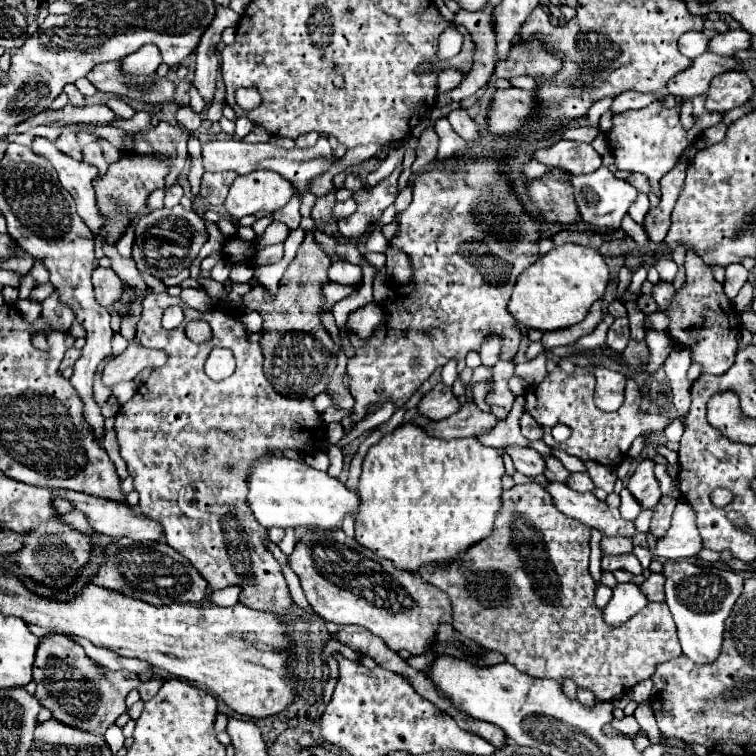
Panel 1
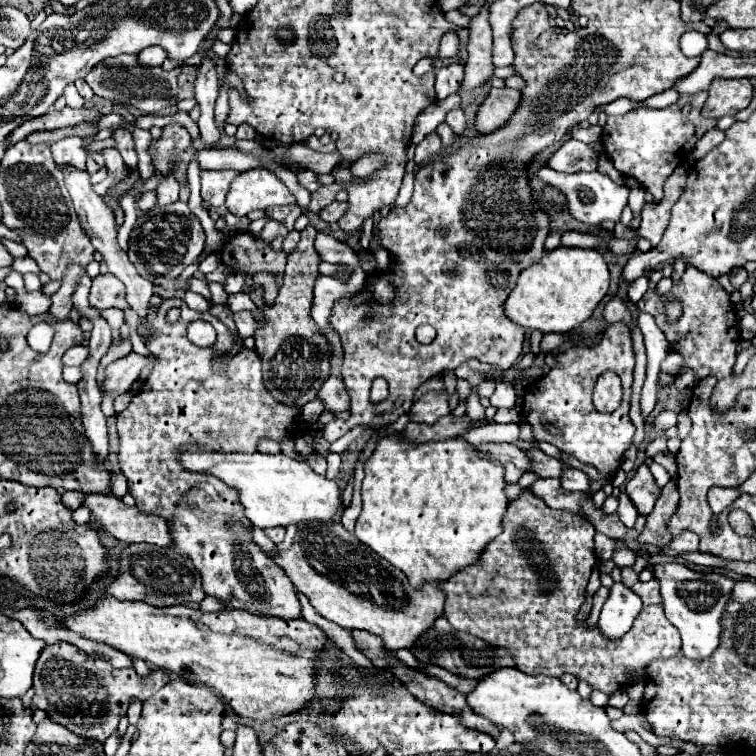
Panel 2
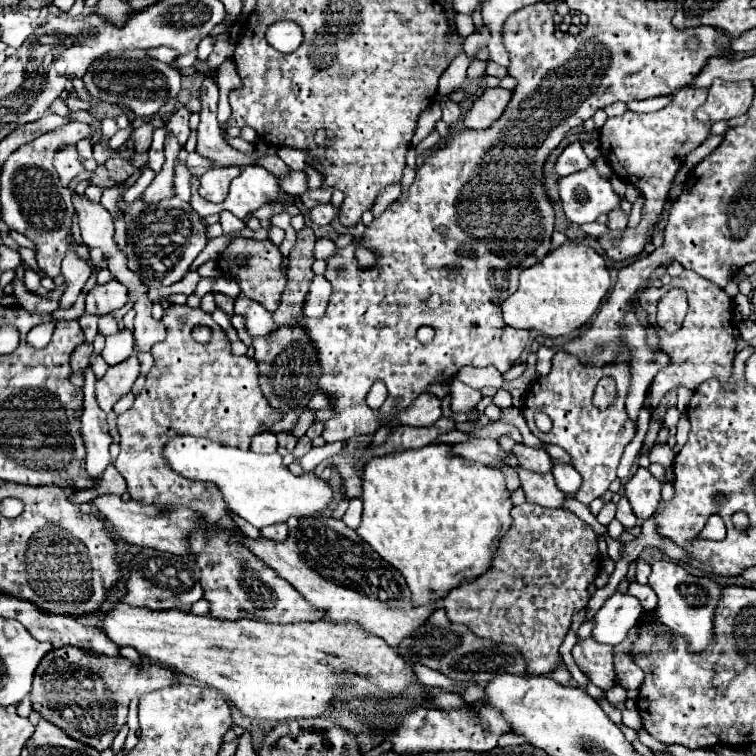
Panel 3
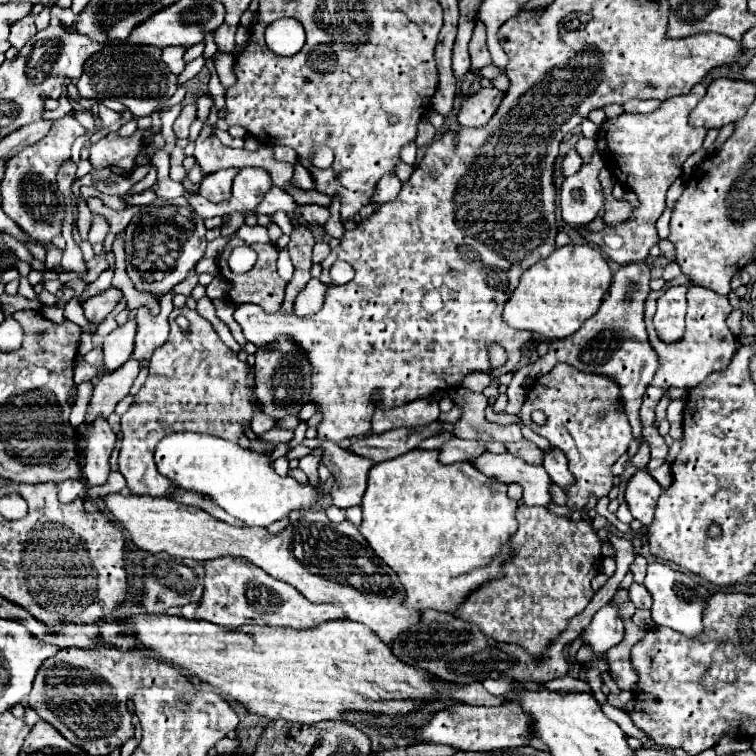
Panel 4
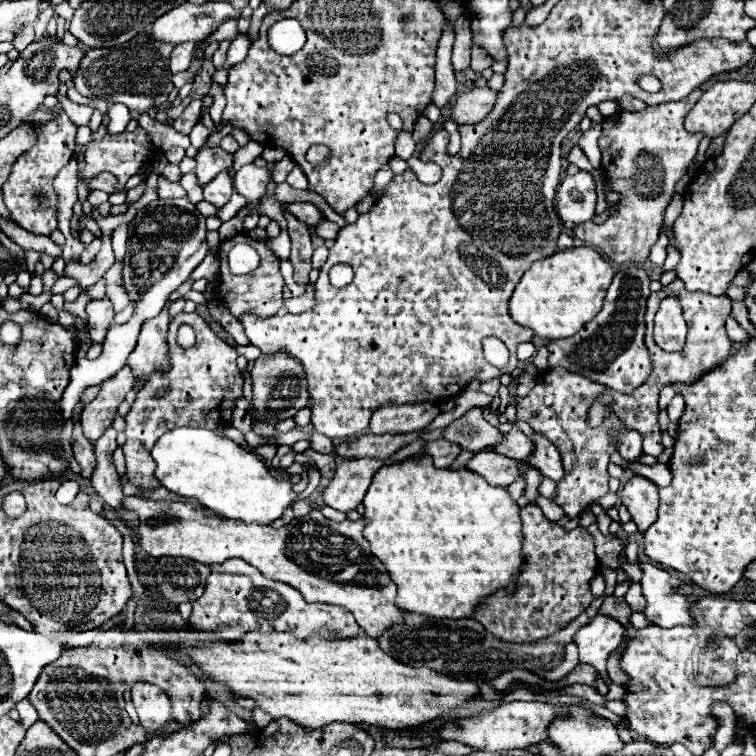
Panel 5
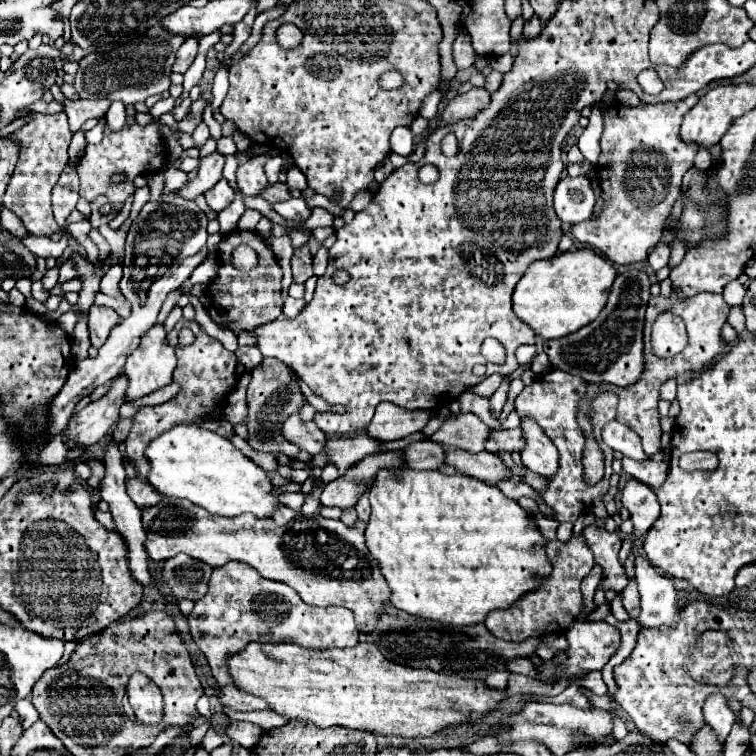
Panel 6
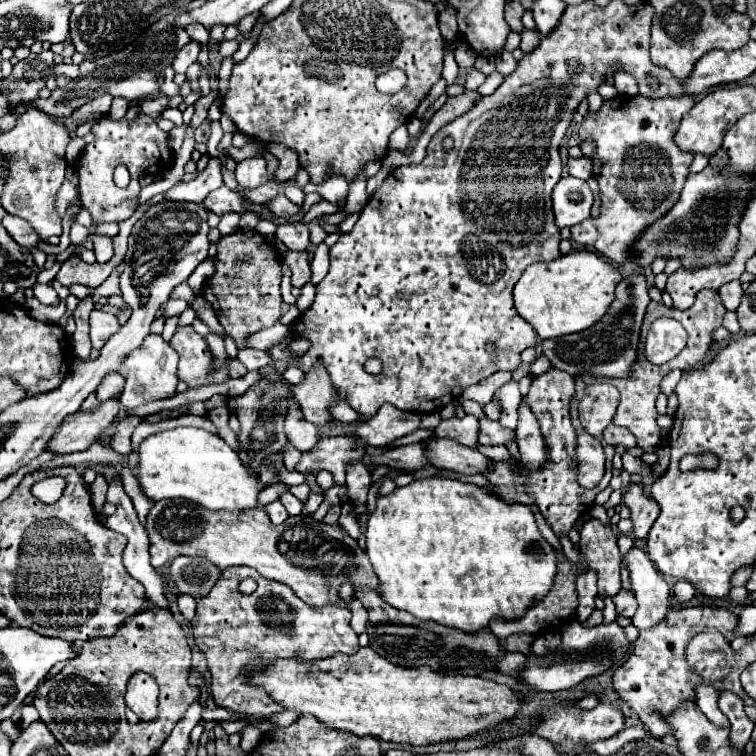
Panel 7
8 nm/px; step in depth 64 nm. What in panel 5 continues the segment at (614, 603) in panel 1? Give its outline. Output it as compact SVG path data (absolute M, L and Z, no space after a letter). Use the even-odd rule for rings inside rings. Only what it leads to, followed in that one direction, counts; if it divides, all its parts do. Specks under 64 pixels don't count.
M596 614L590 624L582 626L580 632L574 634L574 642L580 648L580 662L594 666L606 678L606 660L612 650L616 650L622 642L624 626L606 614Z

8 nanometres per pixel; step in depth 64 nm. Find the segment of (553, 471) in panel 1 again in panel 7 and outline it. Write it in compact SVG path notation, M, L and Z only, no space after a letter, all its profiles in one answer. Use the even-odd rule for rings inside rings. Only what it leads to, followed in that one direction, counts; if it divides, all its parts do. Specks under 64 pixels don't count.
M488 418L480 420L480 444L504 444L516 440L516 432L502 428L498 422L492 422Z

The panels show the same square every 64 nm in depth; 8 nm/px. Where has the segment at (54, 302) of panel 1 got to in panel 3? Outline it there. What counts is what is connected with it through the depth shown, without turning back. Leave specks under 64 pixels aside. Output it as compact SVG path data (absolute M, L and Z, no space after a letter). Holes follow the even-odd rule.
M70 252L70 254L64 258L64 262L62 262L62 276L64 276L64 280L66 280L66 282L64 282L64 284L66 284L66 290L64 290L64 294L60 296L60 306L58 306L58 310L68 310L68 308L76 302L80 290L84 288L88 276L90 276L90 266L88 266L86 262L82 262L82 260L76 256L76 252Z

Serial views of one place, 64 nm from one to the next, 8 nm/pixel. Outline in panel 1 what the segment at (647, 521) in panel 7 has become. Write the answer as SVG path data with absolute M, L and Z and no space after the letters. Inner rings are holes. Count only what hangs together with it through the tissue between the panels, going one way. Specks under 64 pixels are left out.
M644 458L628 482L628 490L642 504L642 508L654 508L662 498L660 484L654 476L654 466L656 466L654 460Z

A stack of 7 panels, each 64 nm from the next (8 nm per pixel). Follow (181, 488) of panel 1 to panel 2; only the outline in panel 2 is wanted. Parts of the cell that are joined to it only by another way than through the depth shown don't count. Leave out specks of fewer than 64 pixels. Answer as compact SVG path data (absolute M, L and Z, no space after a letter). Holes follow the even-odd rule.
M168 298L160 306L152 306L152 304L148 306L148 316L140 322L140 328L142 326L150 328L152 336L146 340L146 348L154 356L158 356L160 362L152 368L142 390L138 392L138 396L132 398L128 408L116 414L116 426L120 436L120 468L128 478L130 494L136 498L136 506L140 508L140 512L152 512L152 516L164 516L168 524L172 524L170 536L174 550L192 560L192 564L202 576L202 586L206 594L228 600L226 608L242 608L252 614L268 614L284 620L300 618L300 602L294 594L294 586L288 580L288 576L284 576L284 572L276 568L276 562L270 556L266 556L260 550L260 546L254 542L252 538L254 526L244 516L244 506L238 502L236 488L228 488L222 480L216 480L206 472L188 472L186 468L180 468L180 446L200 444L216 452L254 454L258 452L256 446L262 438L282 442L288 438L294 440L298 436L304 436L308 430L304 430L302 408L286 406L280 404L278 400L272 400L272 394L268 392L268 388L264 388L262 364L260 364L260 356L256 356L256 350L242 346L224 374L216 374L212 370L210 366L212 356L216 352L228 352L234 346L234 336L220 318L208 312L206 314L194 312L182 300ZM174 306L182 310L182 318L178 324L168 326L164 316L168 308ZM194 320L206 320L214 326L216 342L212 348L194 346L186 338L186 328Z

